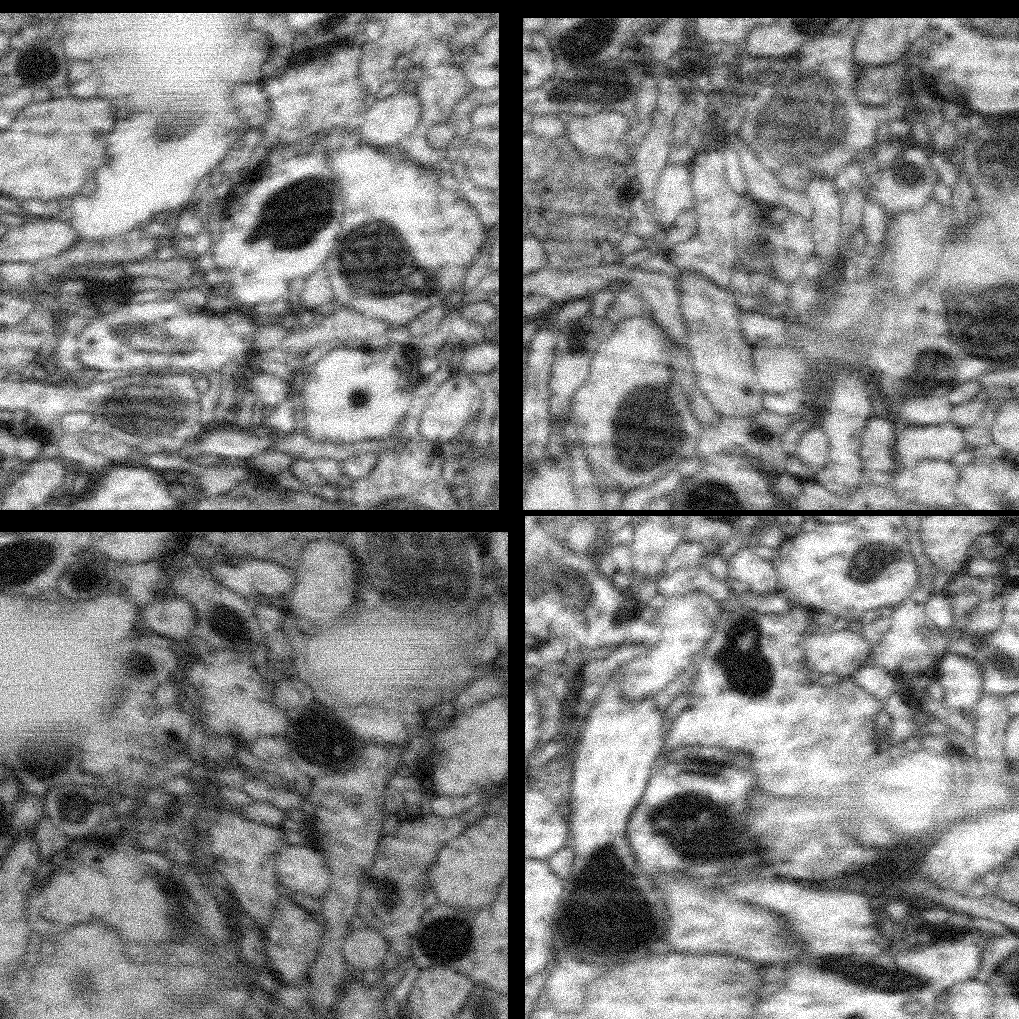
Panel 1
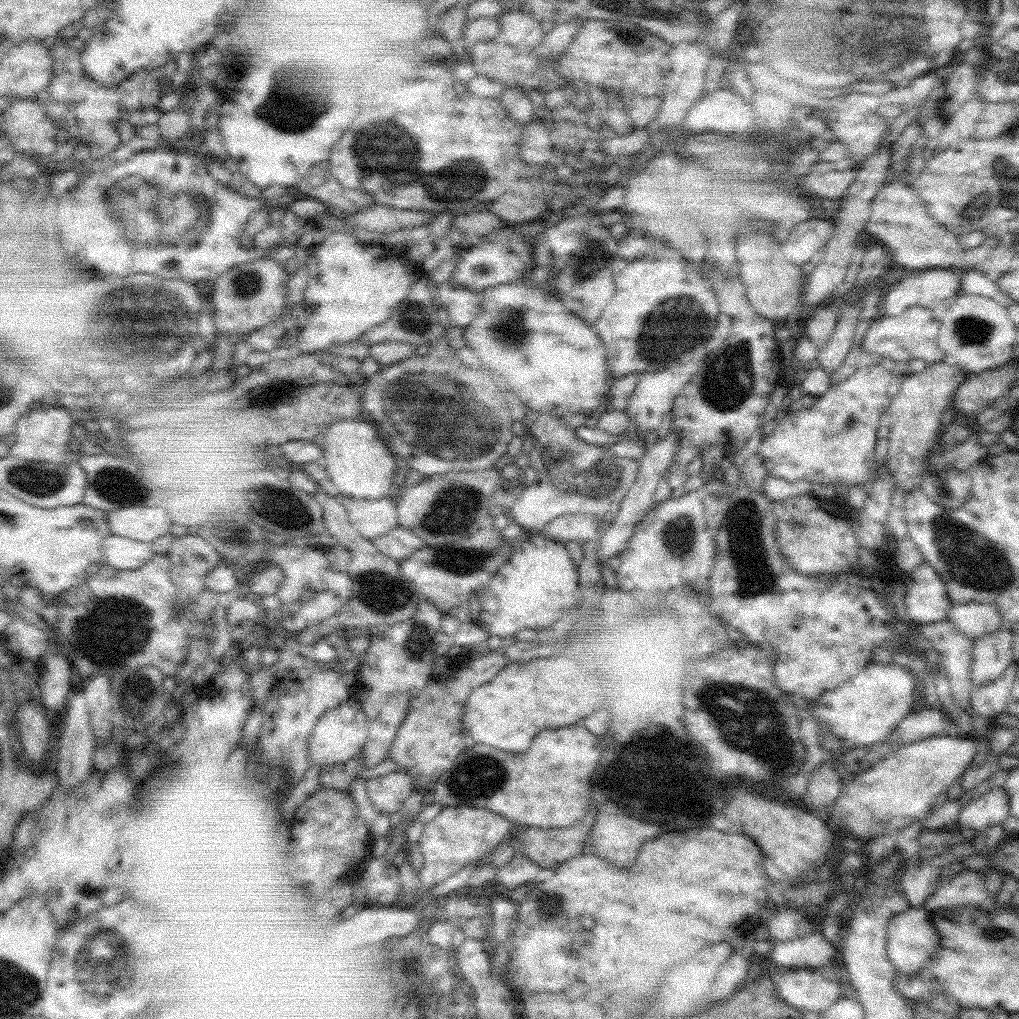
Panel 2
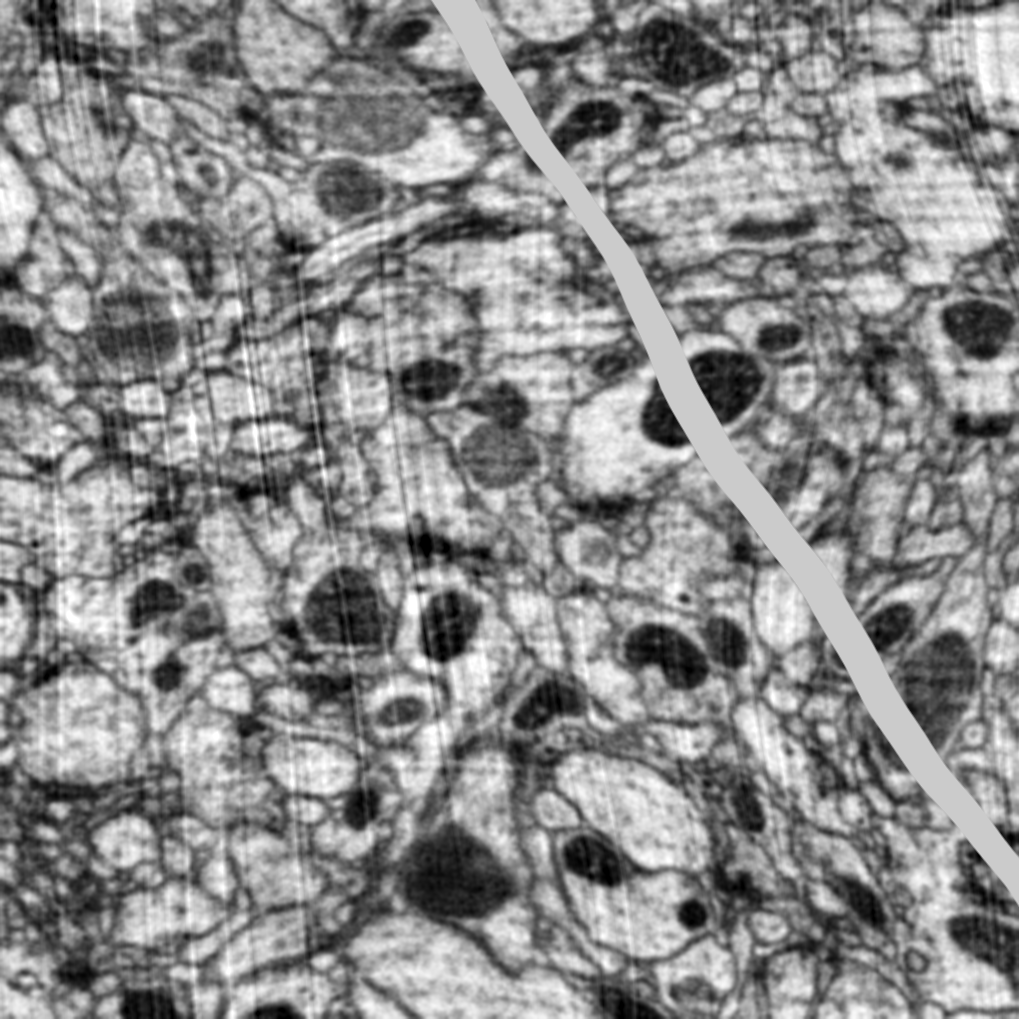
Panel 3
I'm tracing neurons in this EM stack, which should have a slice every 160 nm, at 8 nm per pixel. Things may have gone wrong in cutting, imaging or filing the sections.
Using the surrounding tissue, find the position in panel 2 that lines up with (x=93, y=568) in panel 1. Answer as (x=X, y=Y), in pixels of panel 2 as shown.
(x=122, y=480)

